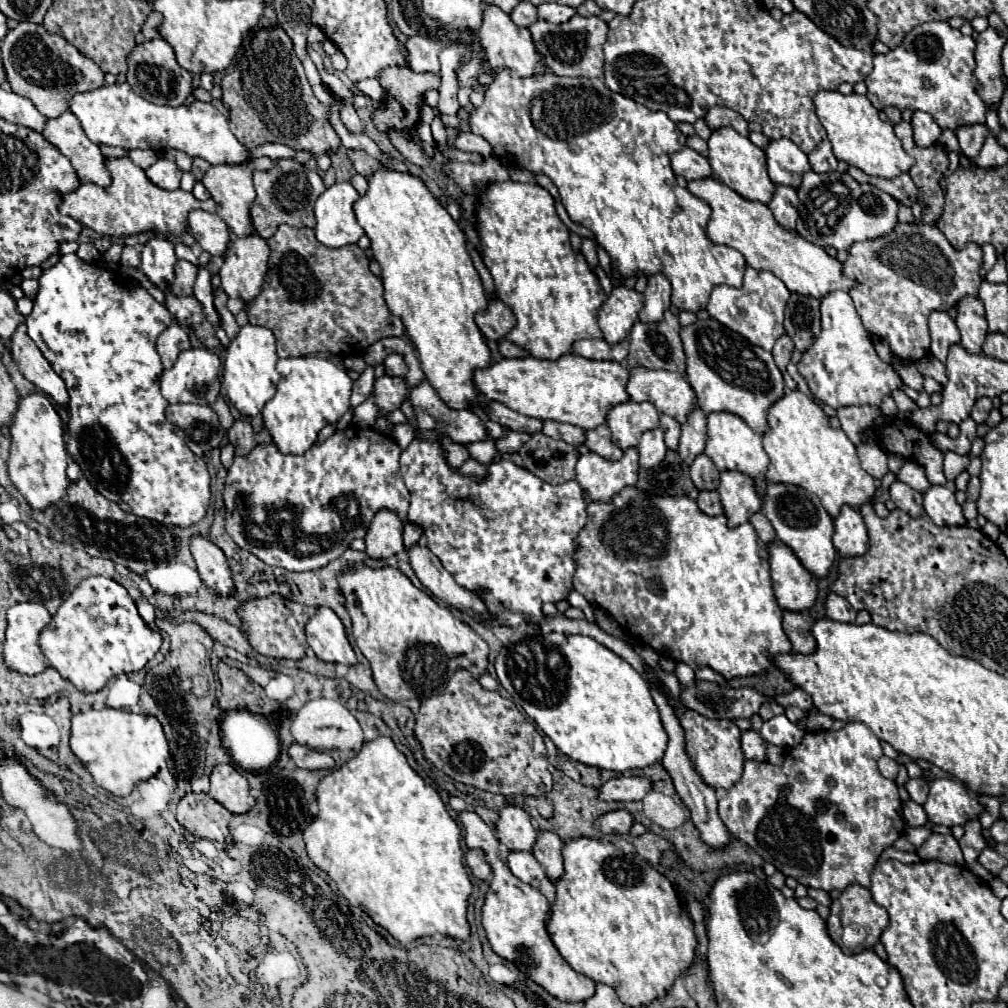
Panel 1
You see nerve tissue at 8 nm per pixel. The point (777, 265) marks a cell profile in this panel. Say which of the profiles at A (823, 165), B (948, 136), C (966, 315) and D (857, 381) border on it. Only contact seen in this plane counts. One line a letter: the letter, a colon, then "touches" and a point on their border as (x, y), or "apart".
A: apart
B: apart
C: apart
D: touches (834, 291)

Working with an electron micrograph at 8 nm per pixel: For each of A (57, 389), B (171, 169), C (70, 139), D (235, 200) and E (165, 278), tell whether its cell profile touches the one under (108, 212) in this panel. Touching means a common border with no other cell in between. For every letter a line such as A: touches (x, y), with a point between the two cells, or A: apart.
A: apart
B: touches (158, 185)
C: touches (98, 183)
D: touches (215, 203)
E: touches (161, 233)

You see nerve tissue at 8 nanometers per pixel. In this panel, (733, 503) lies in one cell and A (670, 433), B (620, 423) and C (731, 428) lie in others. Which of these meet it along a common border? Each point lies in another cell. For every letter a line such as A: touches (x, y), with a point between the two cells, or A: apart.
A: apart
B: apart
C: touches (743, 473)

